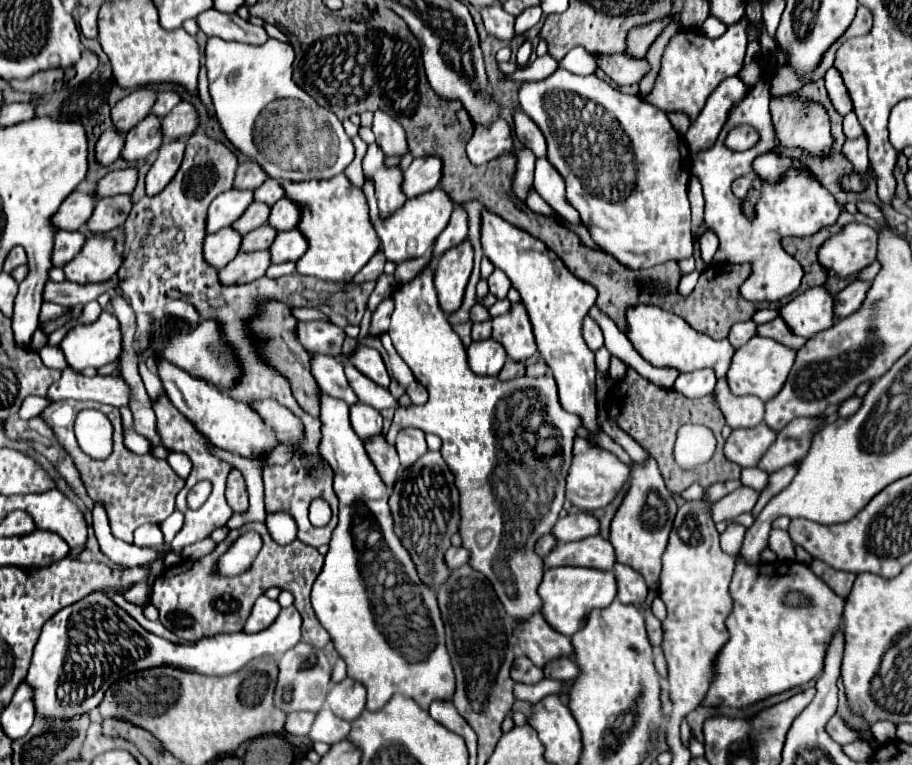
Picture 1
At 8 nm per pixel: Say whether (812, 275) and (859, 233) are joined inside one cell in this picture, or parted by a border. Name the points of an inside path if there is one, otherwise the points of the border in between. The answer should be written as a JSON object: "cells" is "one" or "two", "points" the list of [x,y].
{"cells":"two","points":[[825,268],[828,270],[828,273]]}

